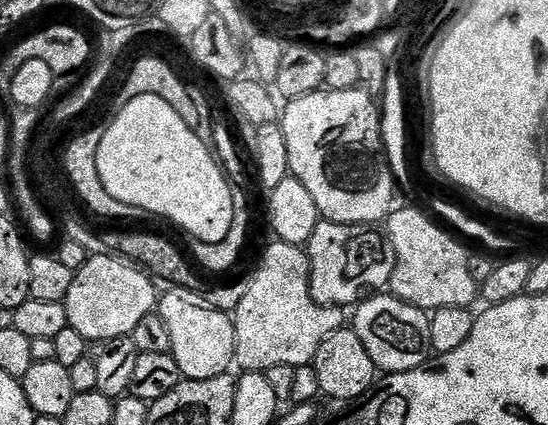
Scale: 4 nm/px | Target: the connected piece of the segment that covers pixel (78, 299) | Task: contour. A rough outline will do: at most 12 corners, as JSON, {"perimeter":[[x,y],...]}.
{"perimeter":[[115,254],[74,272],[69,327],[93,344],[157,310],[153,280]]}

